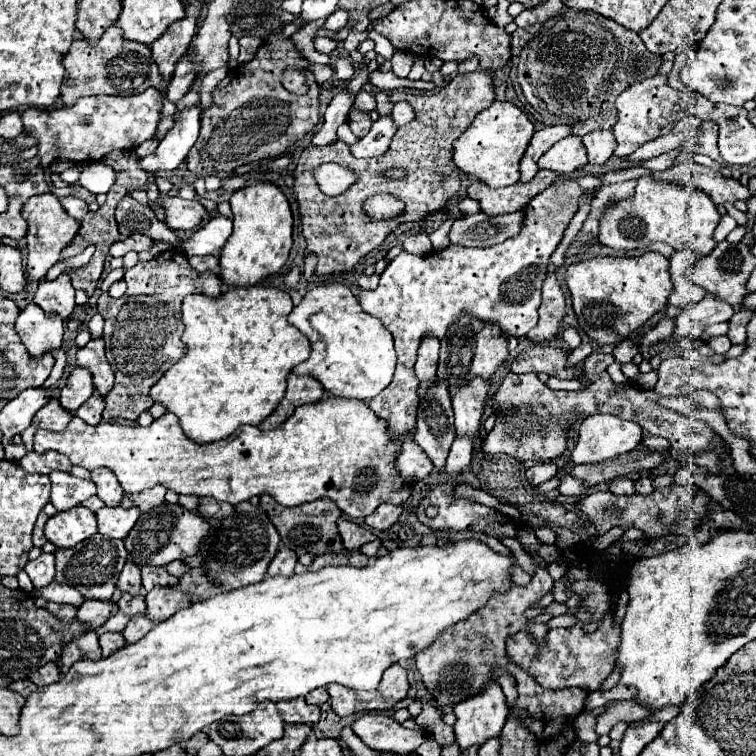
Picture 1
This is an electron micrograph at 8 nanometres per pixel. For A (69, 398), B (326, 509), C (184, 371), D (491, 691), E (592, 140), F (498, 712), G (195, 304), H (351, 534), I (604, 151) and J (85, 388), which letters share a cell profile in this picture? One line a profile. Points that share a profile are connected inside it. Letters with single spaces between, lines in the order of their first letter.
A J
B
C G
D F
E I
H

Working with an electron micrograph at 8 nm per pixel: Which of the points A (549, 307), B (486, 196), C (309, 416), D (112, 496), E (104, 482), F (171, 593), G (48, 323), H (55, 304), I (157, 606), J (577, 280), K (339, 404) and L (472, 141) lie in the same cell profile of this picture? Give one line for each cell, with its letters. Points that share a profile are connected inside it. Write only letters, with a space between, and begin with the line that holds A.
A
B
C K
D E
F I
G
H
J
L

